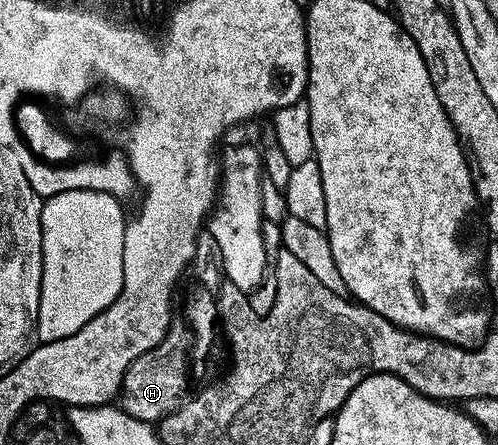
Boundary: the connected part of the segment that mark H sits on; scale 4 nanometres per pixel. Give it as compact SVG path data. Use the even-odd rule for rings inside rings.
M172 326L170 333L149 353L137 357L123 378L121 409L142 423L158 425L188 402L193 362L193 336L186 326Z

